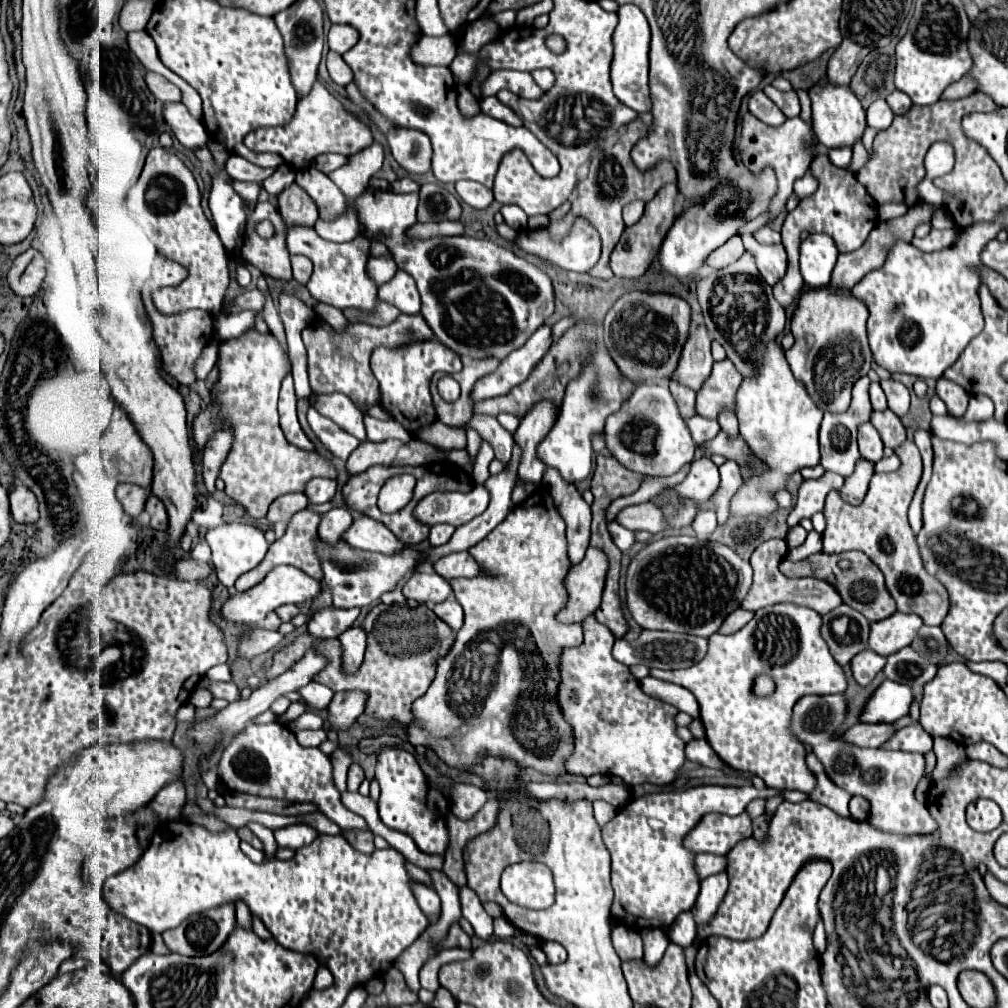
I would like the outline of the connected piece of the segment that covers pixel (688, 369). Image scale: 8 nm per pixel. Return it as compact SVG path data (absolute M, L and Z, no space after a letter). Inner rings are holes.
M697 326L689 334L689 338L683 346L679 366L675 368L675 374L671 376L671 380L685 384L691 390L699 390L701 384L709 378L711 366L713 366L711 338L709 338L705 326Z

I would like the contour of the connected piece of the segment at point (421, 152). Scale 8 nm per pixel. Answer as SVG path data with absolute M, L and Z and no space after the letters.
M355 82L347 84L347 94L351 102L361 106L379 126L379 130L387 136L393 158L399 162L401 168L405 168L409 174L425 174L431 170L431 142L427 134L391 124L375 108L371 108L371 102L367 102L367 98L359 94L359 88L355 86Z

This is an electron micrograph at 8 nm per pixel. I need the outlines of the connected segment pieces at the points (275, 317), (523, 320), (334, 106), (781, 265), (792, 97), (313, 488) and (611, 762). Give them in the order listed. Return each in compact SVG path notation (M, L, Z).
M271 300L271 302L267 302L267 306L263 306L261 316L263 316L263 320L267 322L269 330L279 338L279 342L281 342L281 344L283 344L283 348L287 350L287 344L285 344L285 330L283 330L283 324L281 324L281 318L279 318L279 312L277 312L277 308L275 308L273 300Z
M367 186L367 190L353 202L353 208L359 214L359 234L369 240L383 242L397 268L413 276L421 294L421 314L439 342L457 352L463 362L489 356L503 360L509 352L521 348L527 338L553 314L555 294L549 276L525 258L515 256L511 250L501 248L491 240L471 236L433 236L427 240L409 238L407 230L417 222L417 202L419 194L415 192L395 194Z
M309 94L307 98L297 102L297 112L293 116L293 122L287 126L277 128L259 128L249 134L249 146L251 150L263 150L263 152L275 152L283 156L283 160L299 170L307 168L319 154L325 152L337 152L351 156L367 146L371 146L373 136L367 124L363 124L355 114L345 110L345 106L331 94Z
M743 234L743 244L745 244L745 250L753 254L755 264L767 284L773 286L775 282L779 282L783 278L783 274L787 270L787 254L785 254L783 244L763 246L763 244L755 242L755 238L751 234Z
M767 84L763 88L763 92L779 106L779 110L787 116L787 118L793 118L793 116L799 116L801 112L801 106L799 106L799 98L797 98L797 92L795 90L789 90L789 92L781 92L777 88L773 88L771 84Z
M315 478L307 484L307 490L303 492L311 504L325 504L335 496L337 482L331 478Z
M595 616L585 618L581 626L585 634L583 644L563 648L559 654L561 682L557 690L557 702L559 702L559 708L563 710L563 718L567 718L569 726L573 726L573 736L575 736L573 754L569 754L565 762L569 774L591 776L599 772L603 776L619 776L629 786L637 786L645 782L669 784L671 780L677 778L685 762L685 752L683 752L685 742L675 734L677 724L673 716L677 714L677 708L673 708L667 702L645 696L641 692L641 686L631 676L629 668L611 656L615 636L611 634L611 630L603 628Z

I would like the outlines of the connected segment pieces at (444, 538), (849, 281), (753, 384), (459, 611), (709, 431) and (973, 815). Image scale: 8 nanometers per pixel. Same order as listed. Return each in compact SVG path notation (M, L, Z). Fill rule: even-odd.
M435 524L429 534L431 546L441 546L443 542L449 542L453 532L455 532L455 526L451 526L451 524Z
M919 202L919 204L915 204L913 208L909 208L909 212L907 212L905 216L901 216L901 218L887 220L887 222L877 222L877 224L875 224L875 230L871 230L867 242L865 242L859 250L839 256L837 266L835 266L835 270L833 270L833 276L831 276L831 284L833 284L833 286L839 286L839 288L845 288L845 290L853 288L867 272L871 272L871 270L883 266L883 262L885 262L885 258L887 258L887 250L891 250L891 242L895 242L895 238L905 238L905 242L911 242L915 226L921 224L921 222L929 222L933 210L935 210L935 206L931 206L931 204L927 204L927 202Z
M777 342L767 346L767 354L759 364L759 374L745 378L737 390L737 418L739 432L755 454L761 458L759 466L765 466L751 474L751 478L741 486L741 490L731 500L731 514L773 514L777 504L773 492L785 488L787 478L801 470L803 466L819 464L819 424L823 410L815 406L805 386L793 378L789 364L785 360L783 348Z
M453 596L447 598L447 602L435 604L433 612L435 612L441 620L445 620L445 622L453 628L453 632L457 632L457 630L463 626L463 608L459 606L459 602L457 602Z
M693 416L687 420L687 426L691 430L691 436L695 438L697 444L703 444L707 440L713 440L717 436L717 432L721 430L719 422L717 420L707 420L707 418L699 418L699 416Z
M975 800L967 806L967 824L973 830L987 832L999 826L999 806L991 800Z

